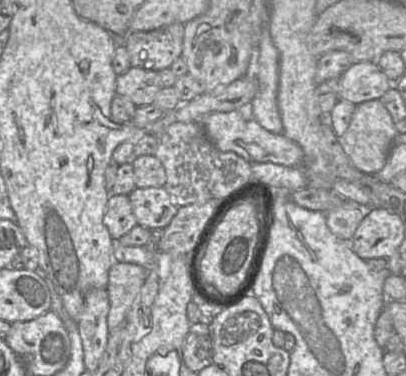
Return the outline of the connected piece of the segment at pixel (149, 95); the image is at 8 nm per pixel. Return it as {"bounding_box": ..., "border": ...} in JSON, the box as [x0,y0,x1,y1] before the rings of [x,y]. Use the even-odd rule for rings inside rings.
{"bounding_box":[116,67,160,107],"border":[[[130,67],[117,75],[116,95],[126,96],[137,107],[152,104],[160,89],[160,76],[157,71]]]}

